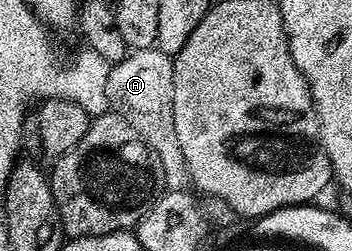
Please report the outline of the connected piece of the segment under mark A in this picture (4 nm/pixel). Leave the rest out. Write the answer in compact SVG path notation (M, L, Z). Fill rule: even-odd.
M138 48L129 51L121 61L113 63L106 78L106 94L111 111L117 116L123 116L126 122L134 126L134 130L146 142L146 146L156 155L160 164L160 173L164 176L164 188L168 190L184 190L189 187L188 167L182 154L182 146L178 146L178 134L174 131L174 66L173 57L162 49Z

